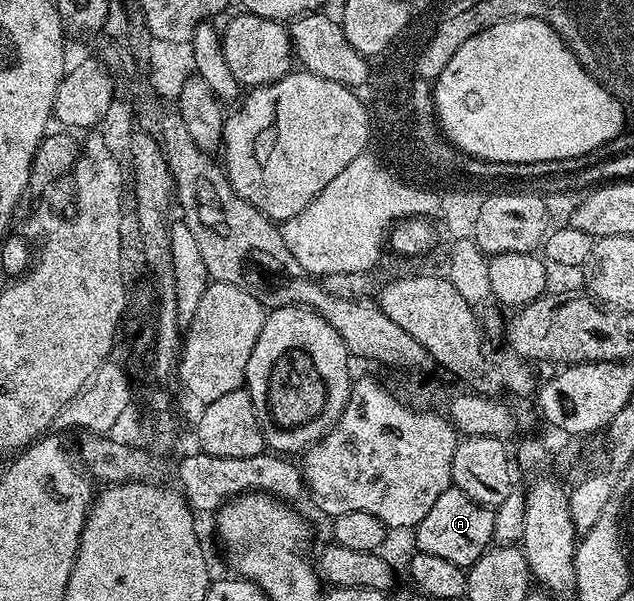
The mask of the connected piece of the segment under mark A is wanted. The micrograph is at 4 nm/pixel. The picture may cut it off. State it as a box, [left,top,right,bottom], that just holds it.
[414,486,495,568]

